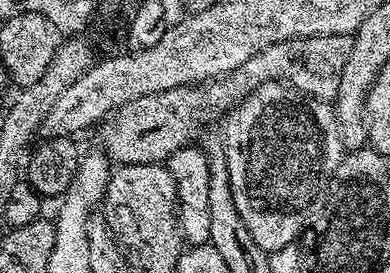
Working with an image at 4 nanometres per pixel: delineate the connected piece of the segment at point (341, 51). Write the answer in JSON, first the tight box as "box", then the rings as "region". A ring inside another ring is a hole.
{"box":[103,35,352,165],"region":[[[315,35],[305,39],[278,41],[254,53],[246,65],[238,65],[238,69],[221,75],[219,79],[138,97],[119,107],[103,124],[103,150],[120,165],[164,163],[178,149],[189,146],[195,140],[192,138],[199,127],[211,119],[223,120],[237,103],[265,83],[283,83],[302,95],[309,95],[311,99],[335,100],[338,83],[342,81],[342,69],[351,49],[352,41],[347,35]]]}

